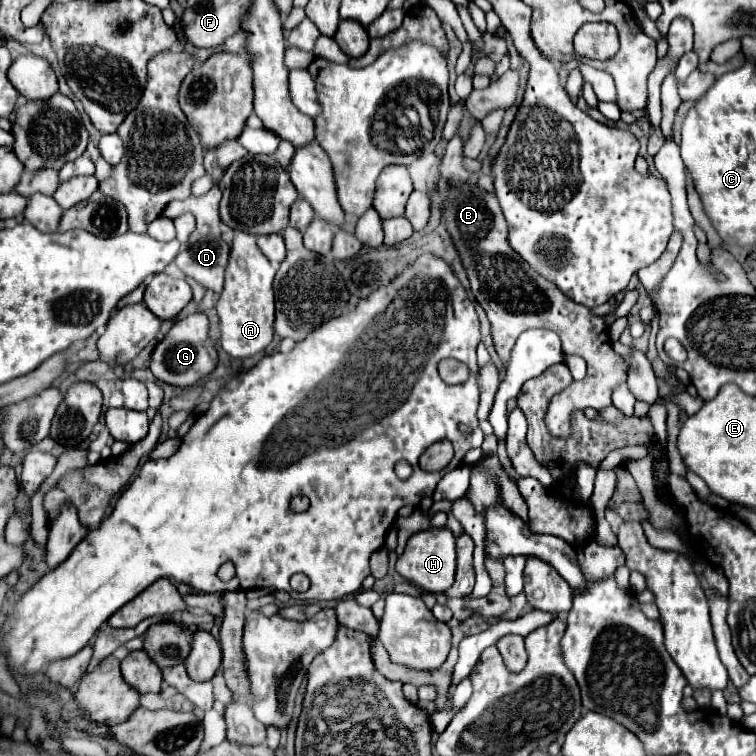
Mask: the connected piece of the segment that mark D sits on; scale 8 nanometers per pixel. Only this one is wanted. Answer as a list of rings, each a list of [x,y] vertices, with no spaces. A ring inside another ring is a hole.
[[[213,187],[209,193],[201,195],[201,197],[189,197],[185,201],[181,201],[181,211],[191,211],[197,219],[197,227],[191,233],[191,239],[187,241],[187,247],[179,251],[179,255],[175,257],[177,267],[193,277],[197,283],[201,283],[203,287],[221,293],[223,291],[223,275],[227,269],[227,259],[229,259],[229,245],[223,241],[221,237],[221,219],[219,219],[219,199],[221,199],[221,191],[219,187]]]

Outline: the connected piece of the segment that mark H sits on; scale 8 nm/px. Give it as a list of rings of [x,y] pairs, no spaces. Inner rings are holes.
[[[431,527],[431,529],[425,529],[425,531],[419,531],[419,533],[411,535],[403,555],[397,559],[397,573],[401,577],[405,577],[407,581],[419,585],[423,591],[443,593],[453,585],[455,563],[457,563],[455,559],[457,559],[455,535],[451,533],[451,529]]]

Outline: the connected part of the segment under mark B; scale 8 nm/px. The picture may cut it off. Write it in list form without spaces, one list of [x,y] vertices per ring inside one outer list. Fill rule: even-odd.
[[[453,183],[447,199],[443,199],[443,223],[463,259],[467,277],[471,281],[471,291],[491,321],[493,345],[503,365],[507,365],[517,337],[531,327],[555,331],[561,339],[561,349],[565,355],[579,355],[587,361],[587,377],[574,381],[561,395],[553,396],[549,402],[549,431],[555,435],[565,435],[569,431],[571,409],[593,407],[601,411],[611,407],[611,391],[615,385],[627,381],[627,365],[611,349],[603,317],[595,315],[589,307],[567,299],[567,295],[563,295],[555,283],[543,279],[543,275],[539,275],[517,251],[513,251],[513,247],[507,243],[509,227],[495,195],[485,193],[477,185]]]

